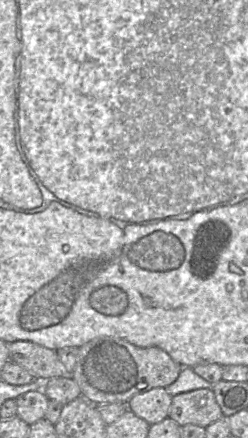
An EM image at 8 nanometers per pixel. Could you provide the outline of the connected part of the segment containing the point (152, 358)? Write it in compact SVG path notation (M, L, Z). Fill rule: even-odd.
M100 337L100 338L93 339L80 347L79 356L78 356L74 371L68 375L72 376L72 378L77 382L77 384L79 385L81 389L81 396L83 396L90 403L94 405L105 404L105 403L126 403L127 405L128 400L134 395L145 393L153 388L166 388L169 385L171 385L178 378L182 368L183 367L181 365L175 362L161 348L158 348L158 347L141 348L118 337Z

